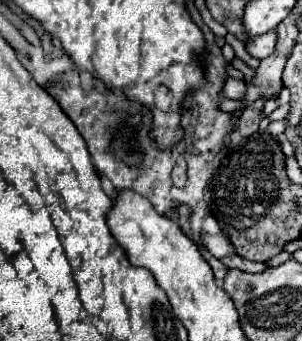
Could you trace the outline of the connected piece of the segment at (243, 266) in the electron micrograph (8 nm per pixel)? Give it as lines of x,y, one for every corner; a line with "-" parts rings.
239,255
223,257
221,261
223,261
227,267
241,269
241,271
247,271
247,273
259,273
259,271
263,271
263,269
267,269
267,267
269,267
269,265
265,265
265,263
253,263
253,261
247,261
247,259
239,257

